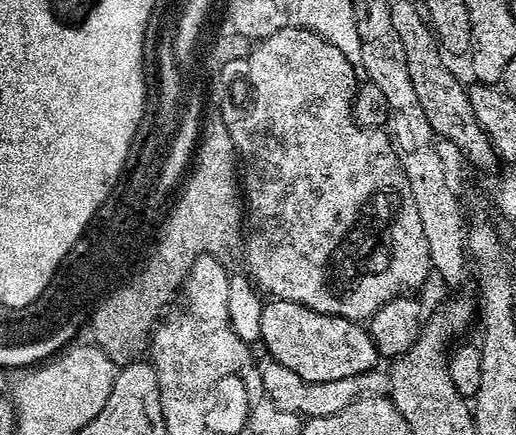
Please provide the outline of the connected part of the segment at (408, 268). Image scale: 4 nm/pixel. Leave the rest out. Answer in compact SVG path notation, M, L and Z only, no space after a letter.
M311 29L306 33L302 32L283 32L279 33L277 37L272 37L271 41L263 44L263 48L255 54L251 60L251 80L255 84L256 107L250 108L242 112L243 118L240 122L232 124L229 129L229 141L232 146L239 151L243 156L243 175L241 174L241 192L245 198L245 240L246 240L246 254L245 265L246 268L251 268L250 276L253 278L256 286L264 294L270 295L272 298L280 301L292 301L293 303L301 303L305 307L309 307L313 311L321 311L325 315L337 315L344 317L350 321L358 321L360 323L366 322L373 314L378 311L385 303L389 303L395 297L402 297L410 294L411 289L419 289L427 281L427 276L432 276L433 270L431 268L431 260L429 259L429 247L425 243L425 231L421 227L421 215L417 215L417 203L413 203L413 191L409 191L409 179L405 179L405 171L401 171L401 163L397 159L397 155L391 146L391 140L386 135L383 129L362 129L361 126L351 118L351 100L355 97L357 88L357 70L349 63L349 59L345 59L345 55L341 55L341 51L337 51L337 47L333 47L333 43L329 43L321 35L317 35Z

